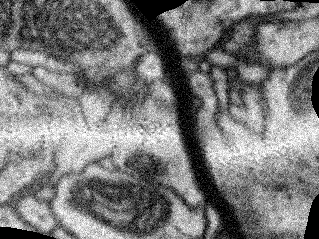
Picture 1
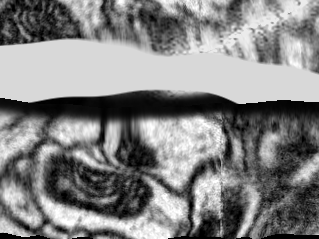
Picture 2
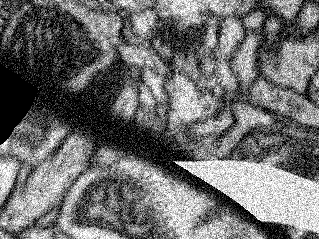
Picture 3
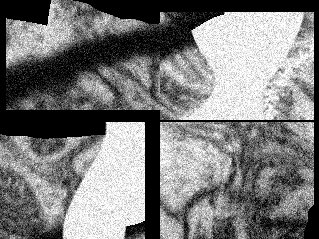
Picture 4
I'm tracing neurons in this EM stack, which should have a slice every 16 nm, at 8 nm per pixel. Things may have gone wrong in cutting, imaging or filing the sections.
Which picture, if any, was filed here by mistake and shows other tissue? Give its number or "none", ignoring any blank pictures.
none

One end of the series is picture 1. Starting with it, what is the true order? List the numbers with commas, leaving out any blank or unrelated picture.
1, 4, 2, 3

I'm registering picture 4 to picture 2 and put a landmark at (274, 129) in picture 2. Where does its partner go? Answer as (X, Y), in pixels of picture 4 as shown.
(270, 164)

